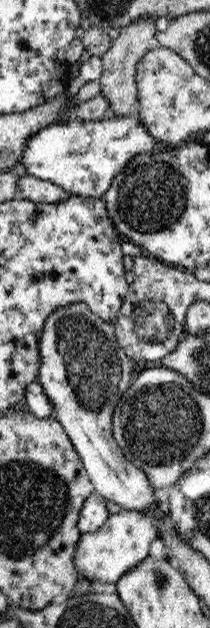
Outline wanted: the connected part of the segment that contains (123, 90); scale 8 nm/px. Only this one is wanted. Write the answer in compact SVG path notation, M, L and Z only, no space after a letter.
M142 17L139 21L129 22L127 26L120 28L119 37L112 42L109 51L101 56L103 68L100 76L100 92L111 104L113 111L111 118L129 117L133 103L138 100L135 80L137 64L147 52L160 48L160 43L156 40L155 21L157 21L155 17Z

